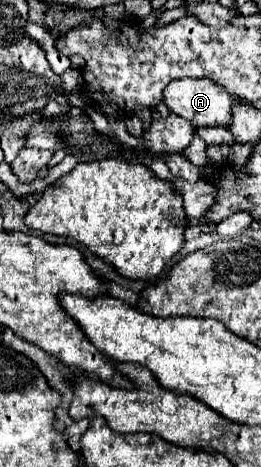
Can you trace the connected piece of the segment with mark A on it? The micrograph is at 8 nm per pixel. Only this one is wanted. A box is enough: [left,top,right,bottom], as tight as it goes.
[163,79,235,127]

